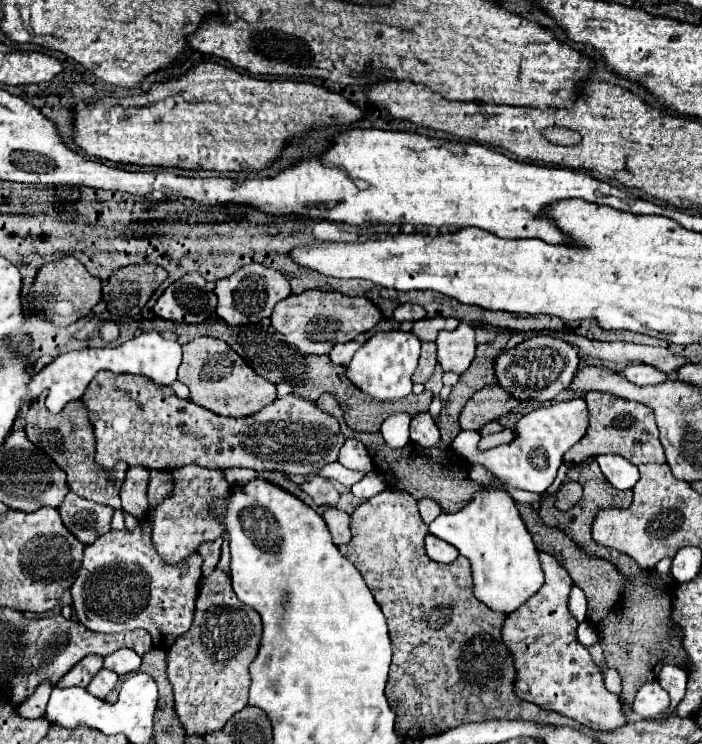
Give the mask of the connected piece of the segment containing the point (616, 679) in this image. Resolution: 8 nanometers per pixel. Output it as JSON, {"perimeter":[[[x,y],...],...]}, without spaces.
{"perimeter":[[[605,667],[605,669],[603,669],[603,675],[604,675],[606,688],[610,692],[616,694],[620,698],[620,700],[622,701],[622,698],[621,698],[621,688],[622,688],[621,678],[620,678],[618,671],[616,671],[615,669],[612,669],[612,668]]]}

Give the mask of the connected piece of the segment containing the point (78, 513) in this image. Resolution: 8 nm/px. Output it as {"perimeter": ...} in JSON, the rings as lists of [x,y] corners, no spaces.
{"perimeter":[[[74,493],[66,495],[58,511],[66,529],[84,545],[94,543],[100,535],[110,531],[110,521],[114,513],[108,505],[86,501]]]}

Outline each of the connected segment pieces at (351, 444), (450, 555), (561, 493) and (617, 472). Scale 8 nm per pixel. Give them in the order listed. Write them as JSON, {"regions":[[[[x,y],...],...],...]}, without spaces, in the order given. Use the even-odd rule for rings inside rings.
{"regions":[[[[346,439],[346,443],[340,449],[340,457],[338,461],[354,471],[364,471],[370,473],[372,471],[372,459],[366,451],[366,447],[362,443],[358,443],[356,439]]],[[[426,535],[424,547],[426,547],[428,557],[438,563],[452,563],[458,557],[458,549],[454,549],[450,543],[446,543],[434,535]]],[[[564,483],[556,493],[555,506],[559,510],[568,510],[582,497],[580,483]]],[[[598,455],[598,465],[606,481],[620,491],[632,489],[638,481],[638,467],[618,455]]]]}

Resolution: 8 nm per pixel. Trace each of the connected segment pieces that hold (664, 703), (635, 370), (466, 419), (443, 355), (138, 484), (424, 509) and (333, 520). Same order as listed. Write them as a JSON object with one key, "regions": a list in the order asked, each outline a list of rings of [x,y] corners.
{"regions":[[[[650,681],[650,683],[644,683],[632,703],[634,711],[638,715],[642,715],[644,719],[656,719],[660,713],[664,713],[670,705],[670,699],[668,699],[668,691],[660,687],[658,681]]],[[[630,363],[628,367],[622,369],[622,373],[636,385],[658,385],[658,383],[668,381],[666,373],[646,363]]],[[[494,383],[472,395],[460,415],[460,427],[480,431],[486,423],[508,415],[516,405],[518,401],[510,397],[508,391],[504,391],[498,383]]],[[[462,323],[454,331],[442,331],[436,339],[436,345],[438,345],[438,361],[442,369],[460,375],[468,369],[468,365],[474,359],[474,351],[476,351],[474,329]]],[[[130,467],[120,489],[122,511],[134,515],[136,519],[142,519],[148,511],[148,475],[150,471],[146,467]]],[[[432,499],[418,501],[418,509],[420,509],[420,515],[422,515],[424,523],[430,523],[432,519],[436,519],[442,513],[442,507],[438,503],[434,503]]],[[[330,507],[330,509],[324,511],[322,517],[324,517],[336,545],[346,545],[352,539],[352,535],[350,535],[350,515],[346,511]]]]}

